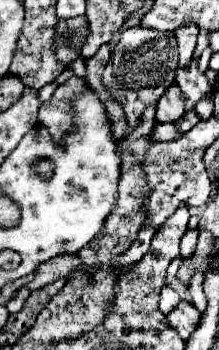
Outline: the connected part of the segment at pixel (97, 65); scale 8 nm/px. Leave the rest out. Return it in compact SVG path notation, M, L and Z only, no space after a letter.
M101 46L99 52L97 52L93 58L89 58L87 64L85 64L85 68L87 68L85 80L87 80L95 90L99 90L101 94L105 94L105 86L103 86L103 82L101 82L101 76L103 76L103 70L105 70L109 58L111 58L111 48L109 48L109 46Z

